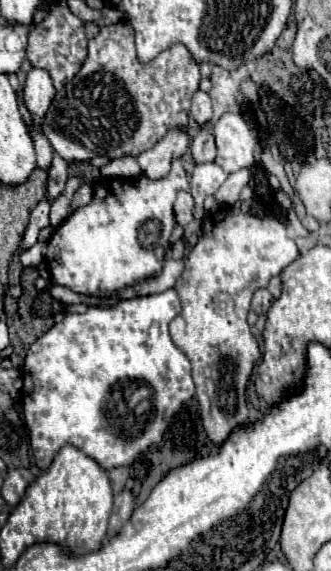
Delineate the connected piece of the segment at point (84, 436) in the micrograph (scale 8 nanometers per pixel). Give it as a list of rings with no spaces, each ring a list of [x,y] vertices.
[[[170,288],[160,294],[142,296],[134,300],[122,300],[118,304],[100,308],[90,306],[84,314],[68,314],[64,320],[54,324],[48,332],[44,332],[26,352],[24,368],[22,368],[22,404],[24,404],[24,422],[30,430],[30,446],[40,470],[46,470],[56,456],[56,452],[72,444],[80,448],[84,454],[94,458],[104,470],[114,466],[130,466],[134,458],[154,444],[146,440],[146,428],[138,436],[124,438],[112,432],[108,420],[104,418],[104,404],[110,398],[110,388],[118,380],[144,380],[152,386],[152,402],[156,408],[156,418],[160,426],[164,426],[164,418],[174,416],[180,406],[194,396],[194,382],[190,374],[190,360],[188,356],[172,342],[168,324],[180,314],[180,298]]]

